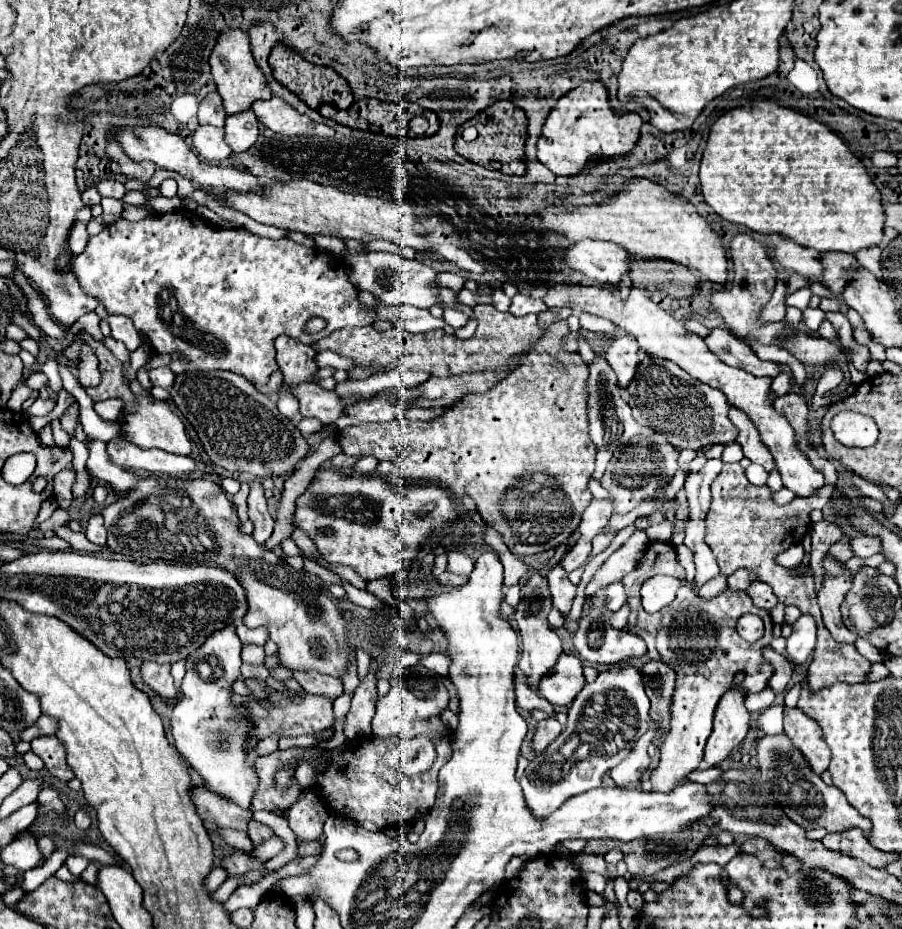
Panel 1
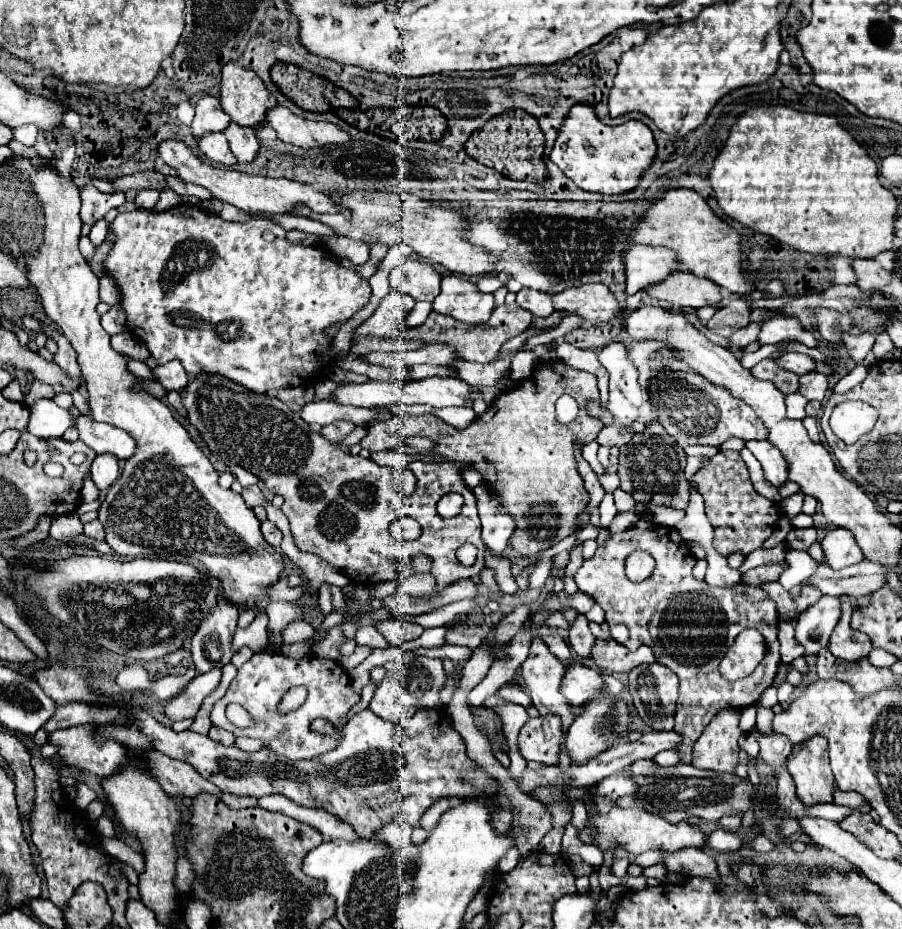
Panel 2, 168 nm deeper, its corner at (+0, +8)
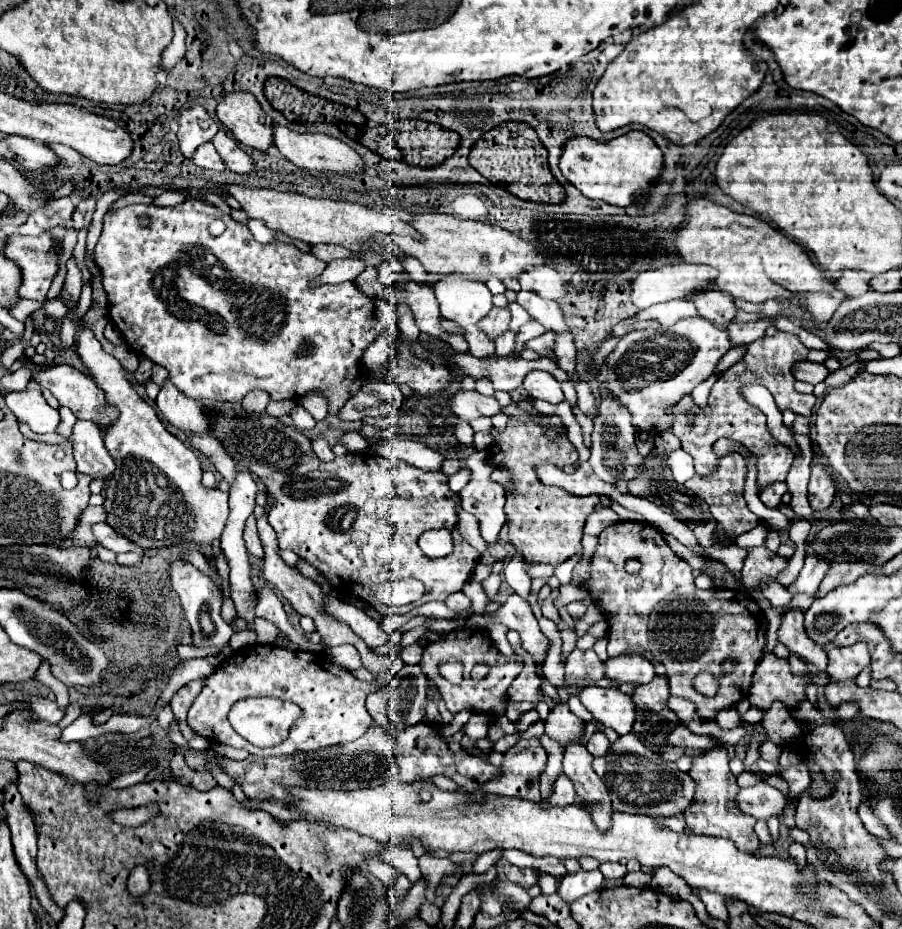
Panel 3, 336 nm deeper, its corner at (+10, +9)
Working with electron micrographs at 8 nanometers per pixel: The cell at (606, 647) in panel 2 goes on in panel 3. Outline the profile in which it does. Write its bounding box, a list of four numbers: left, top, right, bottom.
[604,656,654,684]

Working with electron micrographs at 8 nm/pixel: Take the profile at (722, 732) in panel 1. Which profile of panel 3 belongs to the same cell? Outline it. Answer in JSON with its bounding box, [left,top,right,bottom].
[682,746,760,852]

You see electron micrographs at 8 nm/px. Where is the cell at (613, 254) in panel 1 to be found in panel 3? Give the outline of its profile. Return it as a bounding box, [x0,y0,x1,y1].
[630,264,718,310]

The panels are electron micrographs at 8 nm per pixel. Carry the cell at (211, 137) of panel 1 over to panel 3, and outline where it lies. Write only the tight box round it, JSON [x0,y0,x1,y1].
[192,142,226,172]

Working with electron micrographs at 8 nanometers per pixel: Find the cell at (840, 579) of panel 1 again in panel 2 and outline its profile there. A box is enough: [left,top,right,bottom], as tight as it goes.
[828,595,872,661]

